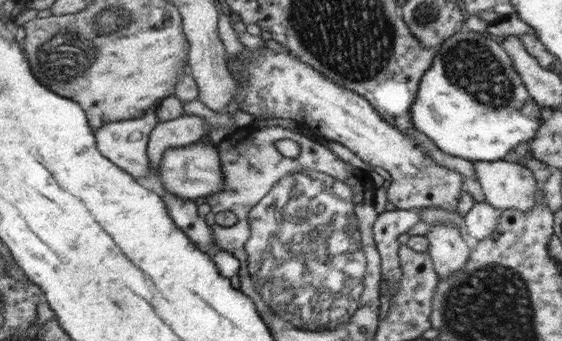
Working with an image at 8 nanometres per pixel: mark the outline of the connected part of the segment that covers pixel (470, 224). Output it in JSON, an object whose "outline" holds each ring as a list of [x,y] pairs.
{"outline":[[[485,201],[475,202],[463,217],[463,225],[468,239],[480,241],[493,234],[501,216],[501,209],[486,204]]]}

